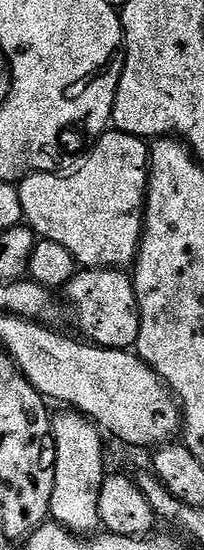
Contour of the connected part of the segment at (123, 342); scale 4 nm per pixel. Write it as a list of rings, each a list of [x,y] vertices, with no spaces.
[[[122,268],[117,269],[84,269],[76,272],[74,279],[67,284],[65,296],[75,312],[75,321],[90,344],[99,345],[103,349],[130,350],[139,340],[139,300],[135,294],[135,282],[127,277]]]

